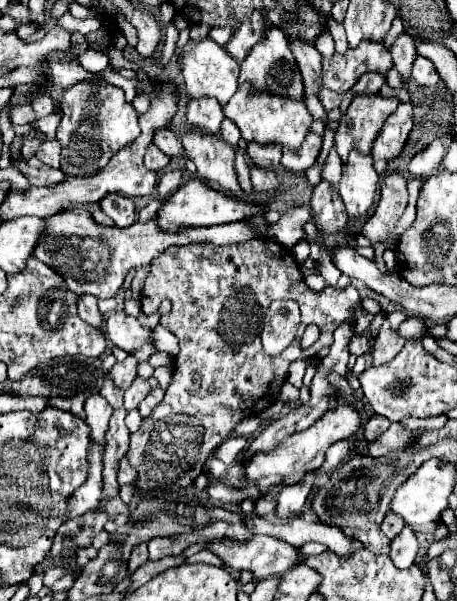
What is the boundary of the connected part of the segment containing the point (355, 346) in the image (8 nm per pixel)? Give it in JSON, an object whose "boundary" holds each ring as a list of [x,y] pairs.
{"boundary":[[[369,330],[362,335],[355,335],[349,344],[350,353],[357,357],[367,353],[369,349],[369,337]]]}

